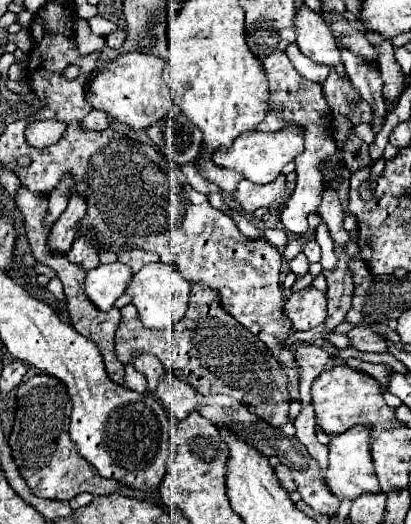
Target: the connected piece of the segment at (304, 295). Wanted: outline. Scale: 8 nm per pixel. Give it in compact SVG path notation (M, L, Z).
M306 287L302 291L292 293L292 297L284 305L286 317L292 321L292 327L298 331L312 329L326 319L326 293L316 287Z

